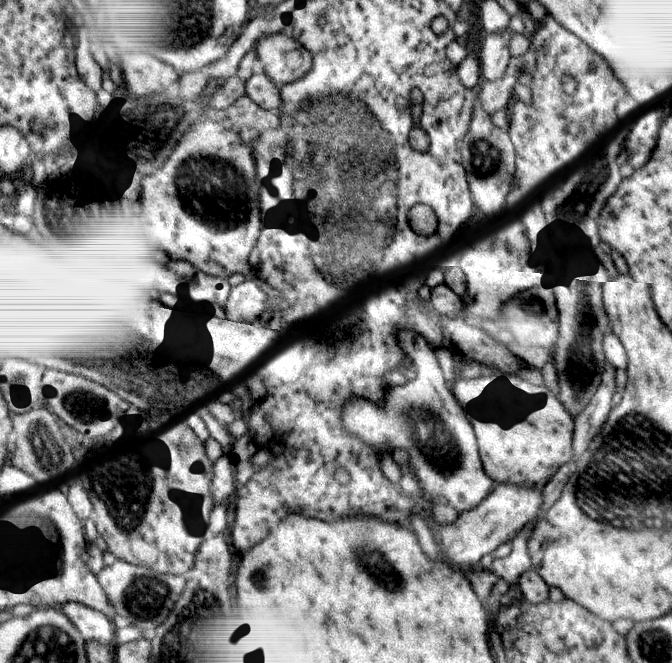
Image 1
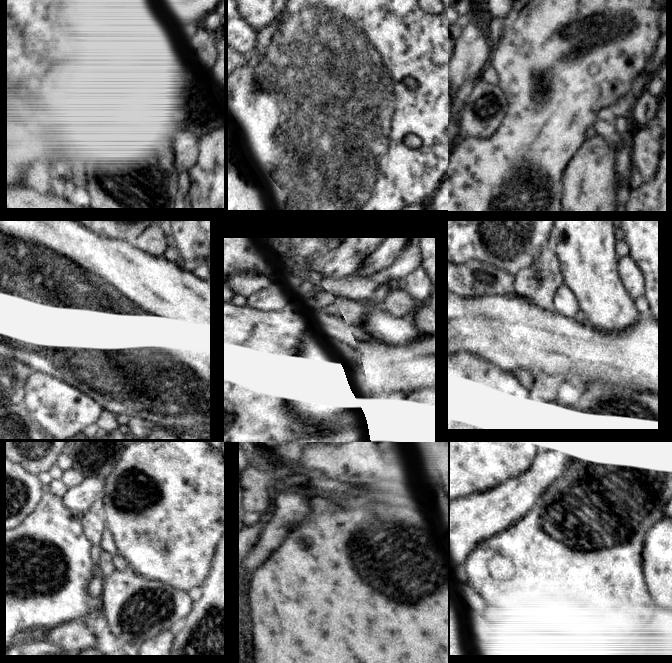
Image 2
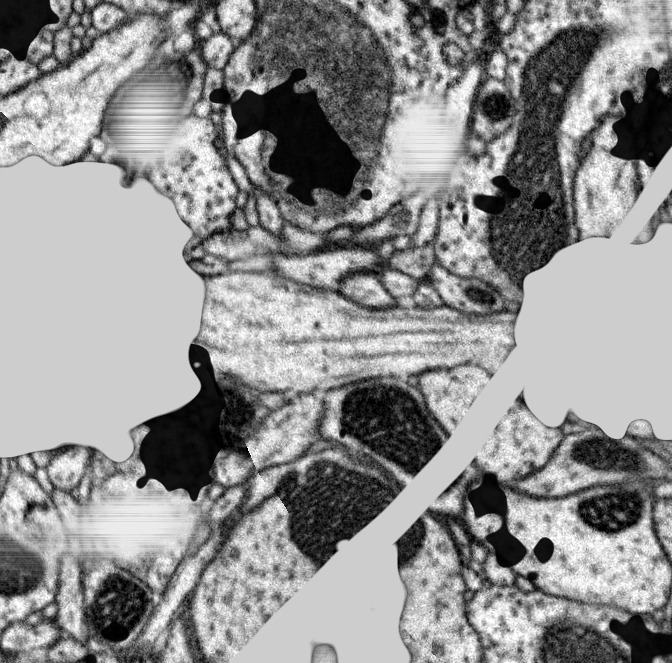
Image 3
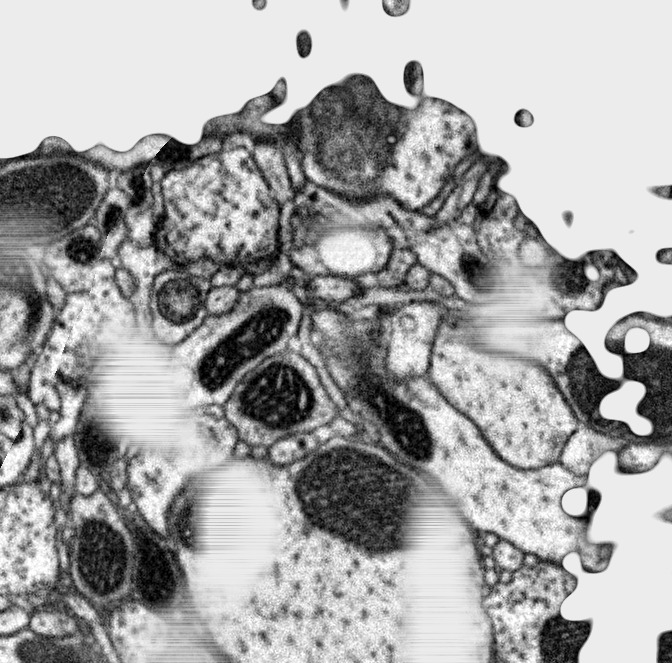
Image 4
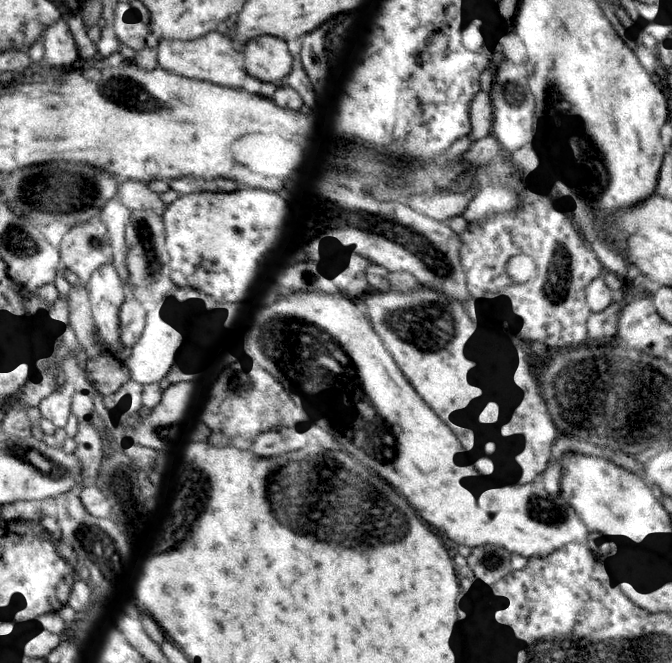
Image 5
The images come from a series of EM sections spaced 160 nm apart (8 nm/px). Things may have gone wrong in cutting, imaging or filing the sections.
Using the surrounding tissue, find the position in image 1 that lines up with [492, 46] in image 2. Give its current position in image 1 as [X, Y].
[504, 88]

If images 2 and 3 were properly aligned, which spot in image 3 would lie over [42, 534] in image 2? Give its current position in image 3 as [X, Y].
[21, 525]

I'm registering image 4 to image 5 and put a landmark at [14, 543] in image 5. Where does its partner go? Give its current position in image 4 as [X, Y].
[0, 518]

